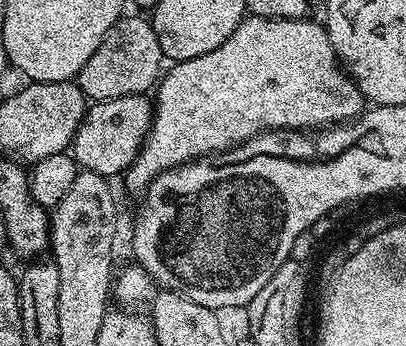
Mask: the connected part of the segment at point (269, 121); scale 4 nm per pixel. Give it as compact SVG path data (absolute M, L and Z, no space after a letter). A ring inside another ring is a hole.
M245 16L244 20L238 23L238 27L234 27L234 35L230 35L230 39L226 39L226 43L222 43L222 47L214 47L214 51L210 51L207 55L198 55L198 59L186 59L185 61L177 61L171 66L172 70L165 72L161 76L158 84L155 86L154 108L152 111L152 130L148 133L147 139L144 141L140 154L137 155L129 167L123 174L122 182L130 192L136 195L143 194L148 188L148 184L157 177L158 174L164 173L167 169L173 169L179 165L184 165L188 161L195 161L202 157L210 157L218 153L223 153L226 149L232 149L236 145L248 141L251 137L256 137L260 133L266 133L270 129L299 129L301 131L319 131L330 125L338 125L341 123L351 122L360 116L366 108L366 98L361 95L360 89L352 80L351 76L342 68L339 57L336 56L334 47L330 43L330 35L327 28L323 24L320 25L313 19L274 19L273 17L254 17Z

